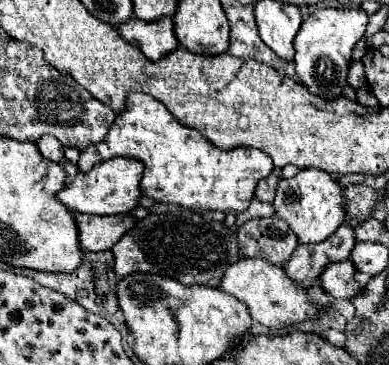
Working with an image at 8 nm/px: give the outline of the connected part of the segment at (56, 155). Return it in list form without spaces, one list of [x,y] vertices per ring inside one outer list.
[[[45,134],[35,144],[37,144],[41,156],[45,156],[45,160],[51,160],[51,162],[61,162],[63,160],[63,146],[55,136]]]

